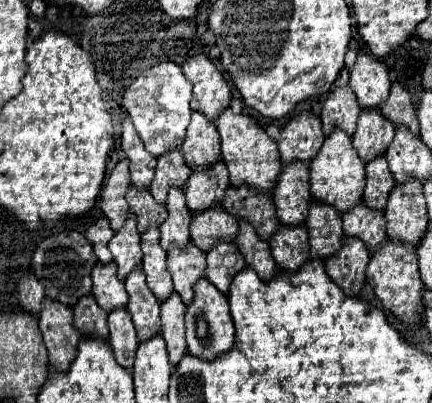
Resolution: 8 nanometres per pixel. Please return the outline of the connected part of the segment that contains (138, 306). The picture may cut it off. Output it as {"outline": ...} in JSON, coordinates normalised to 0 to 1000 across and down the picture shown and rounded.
{"outline":[[[313,663],[294,682],[289,717],[299,727],[294,772],[308,787],[308,801],[313,801],[322,841],[345,841],[345,831],[368,826],[368,816],[373,816],[373,801],[368,801],[368,747],[345,722],[340,697],[336,697],[336,677],[331,677],[326,663]]]}

